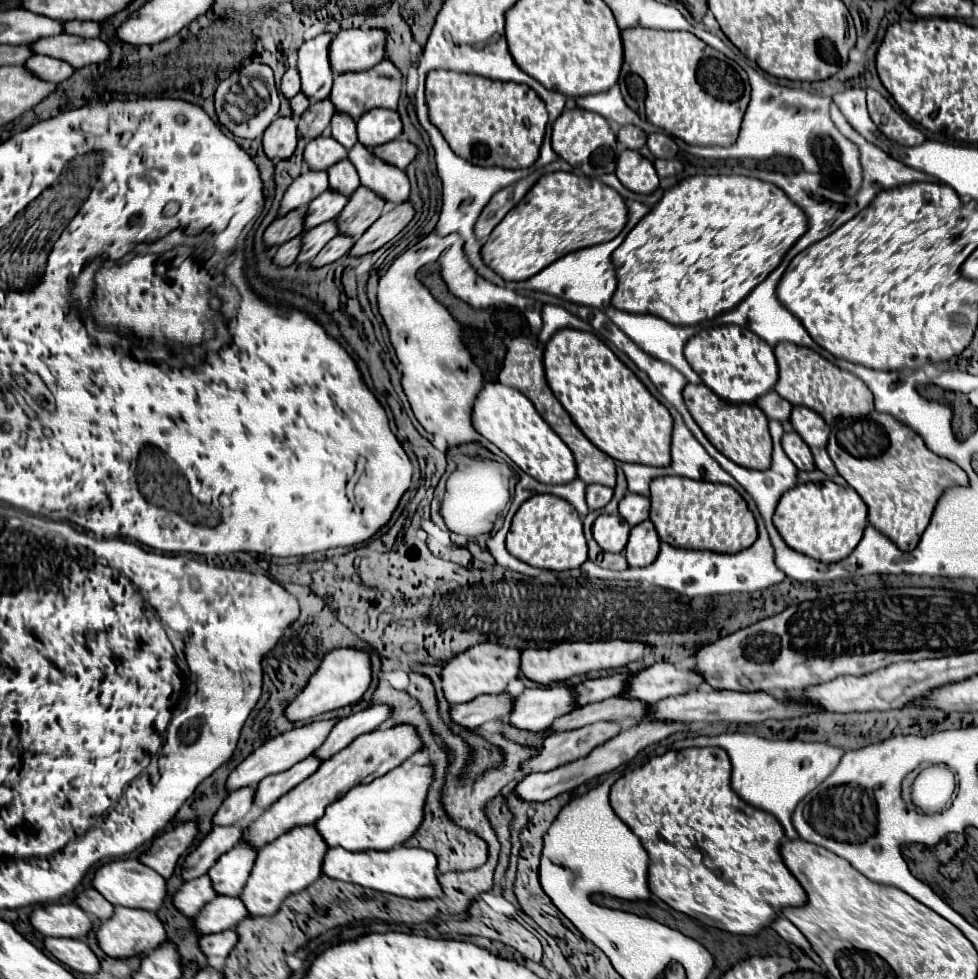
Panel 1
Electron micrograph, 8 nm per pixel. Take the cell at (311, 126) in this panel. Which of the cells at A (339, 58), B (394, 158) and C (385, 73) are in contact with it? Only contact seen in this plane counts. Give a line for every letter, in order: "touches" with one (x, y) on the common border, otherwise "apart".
A: apart
B: apart
C: touches (331, 105)

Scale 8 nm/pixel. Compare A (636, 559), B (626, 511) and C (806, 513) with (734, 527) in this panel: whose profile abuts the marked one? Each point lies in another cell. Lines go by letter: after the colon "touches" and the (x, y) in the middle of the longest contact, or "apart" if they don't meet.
A: touches (655, 529)
B: touches (649, 507)
C: apart

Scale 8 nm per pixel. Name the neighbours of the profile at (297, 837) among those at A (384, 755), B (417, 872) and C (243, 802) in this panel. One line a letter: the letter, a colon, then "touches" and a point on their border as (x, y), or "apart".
A: touches (285, 833)
B: touches (322, 860)
C: apart

